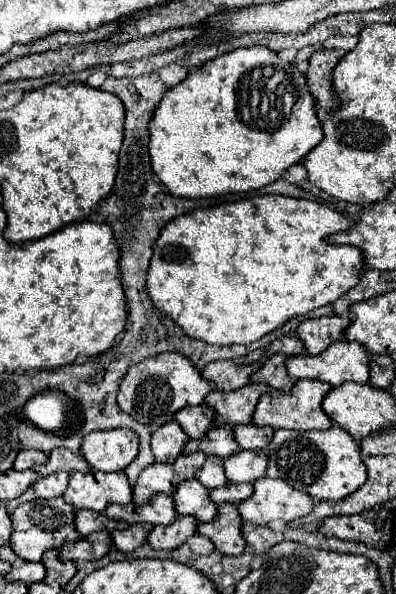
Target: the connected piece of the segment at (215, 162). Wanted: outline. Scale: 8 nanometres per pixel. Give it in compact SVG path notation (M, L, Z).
M249 46L249 48L237 48L233 52L227 52L211 62L207 62L199 70L191 70L189 76L173 86L171 90L165 92L159 108L155 110L155 116L151 120L151 142L149 142L149 154L151 154L151 166L155 174L161 178L161 182L169 188L173 196L179 198L209 198L209 196L221 196L221 194L231 194L231 192L249 192L249 190L259 190L275 180L281 178L281 174L301 162L319 142L323 140L323 128L315 112L315 98L307 88L307 78L301 74L291 62L283 62L277 52L269 50L267 46Z

